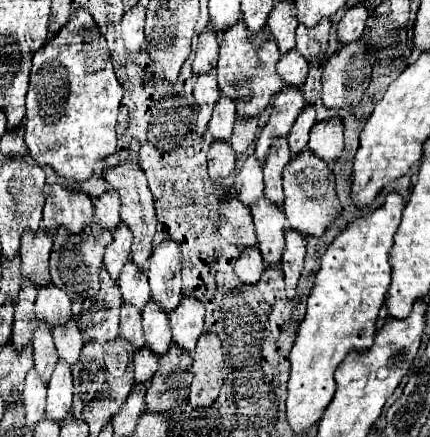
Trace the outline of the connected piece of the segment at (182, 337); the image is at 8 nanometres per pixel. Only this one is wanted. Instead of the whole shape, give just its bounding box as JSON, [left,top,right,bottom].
[170,297,204,351]

